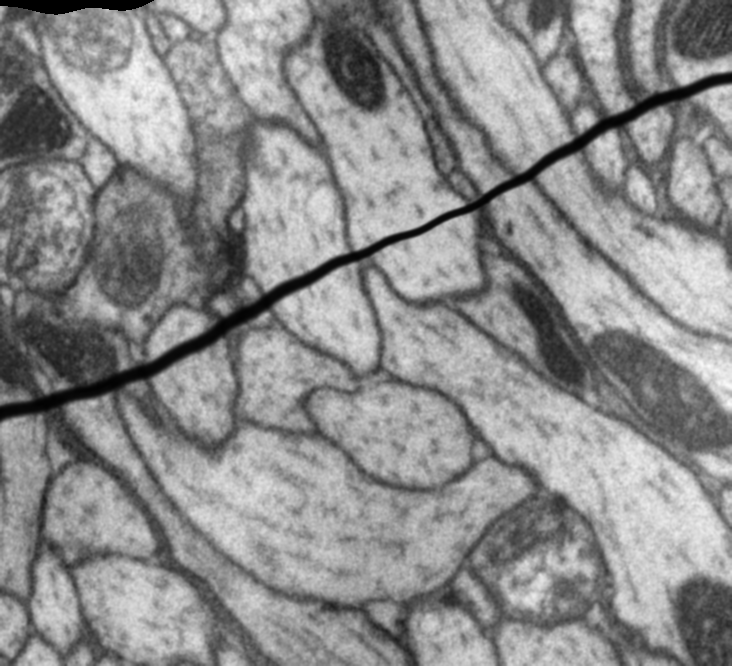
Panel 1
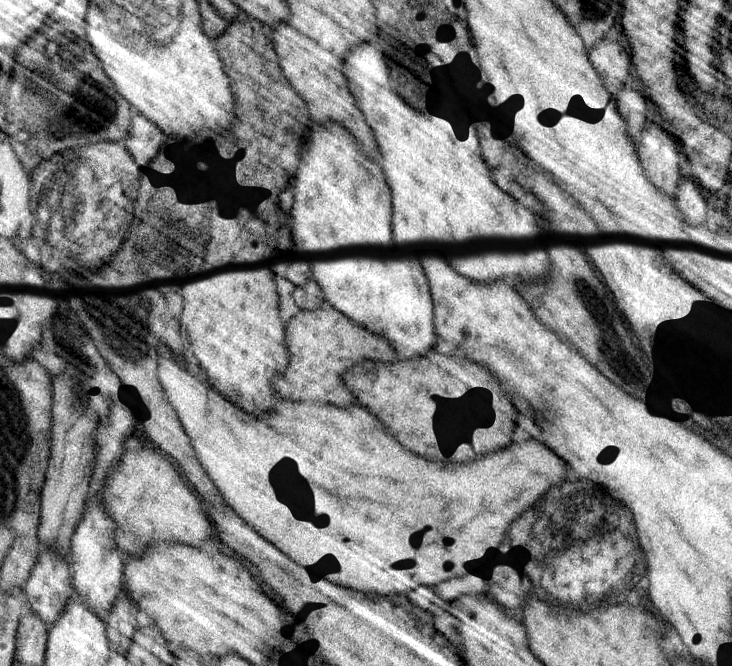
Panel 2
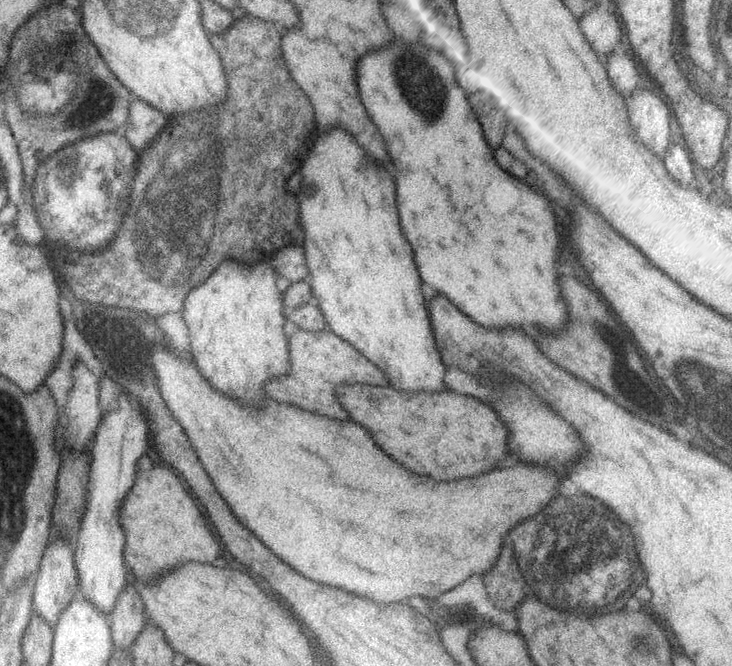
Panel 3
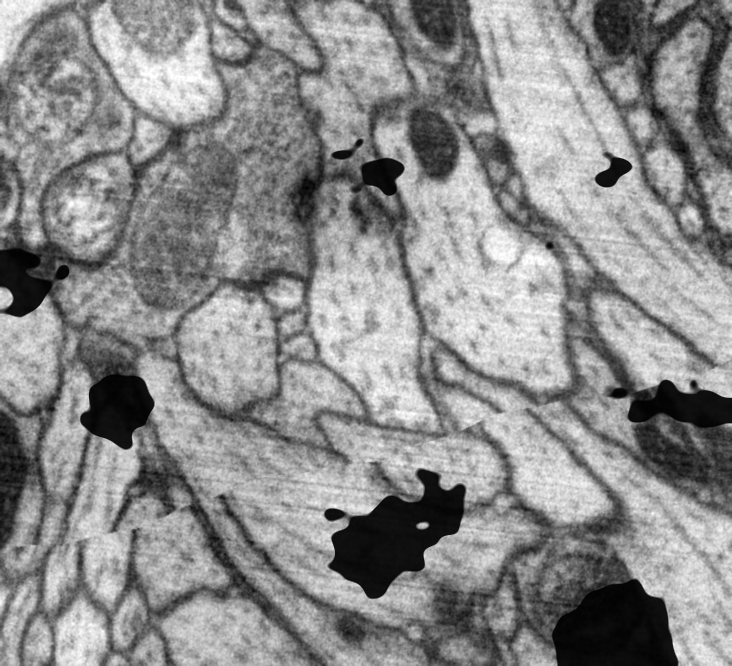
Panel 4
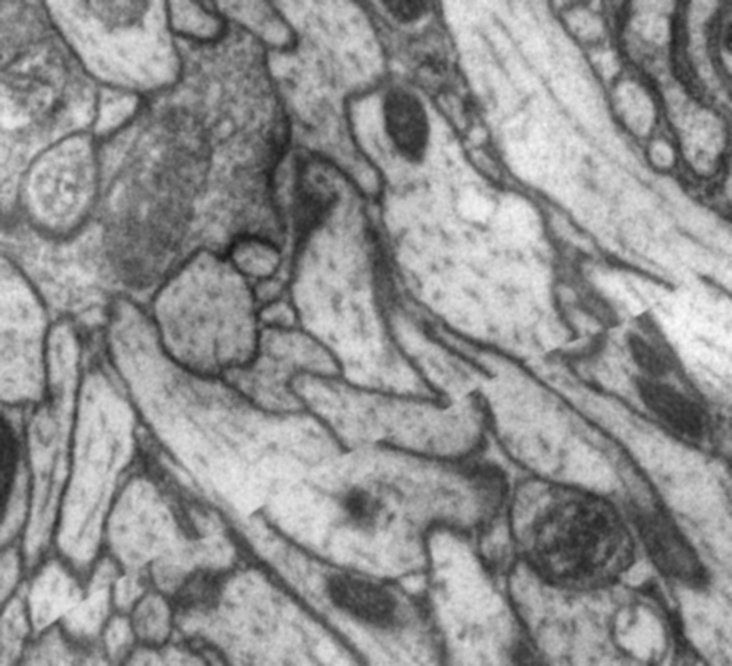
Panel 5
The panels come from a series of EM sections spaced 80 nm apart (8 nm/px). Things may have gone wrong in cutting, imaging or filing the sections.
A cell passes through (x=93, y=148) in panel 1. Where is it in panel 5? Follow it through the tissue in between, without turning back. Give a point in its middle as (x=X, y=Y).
(x=118, y=108)

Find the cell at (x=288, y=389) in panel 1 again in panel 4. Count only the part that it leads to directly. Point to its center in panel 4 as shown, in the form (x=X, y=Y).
(x=307, y=389)

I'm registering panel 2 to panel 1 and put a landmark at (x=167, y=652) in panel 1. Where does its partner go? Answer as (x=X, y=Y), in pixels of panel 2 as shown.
(x=208, y=633)

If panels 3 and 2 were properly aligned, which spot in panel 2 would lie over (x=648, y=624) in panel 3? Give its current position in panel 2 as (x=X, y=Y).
(x=643, y=612)

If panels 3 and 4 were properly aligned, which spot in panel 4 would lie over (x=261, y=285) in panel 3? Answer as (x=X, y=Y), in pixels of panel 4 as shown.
(x=261, y=315)

